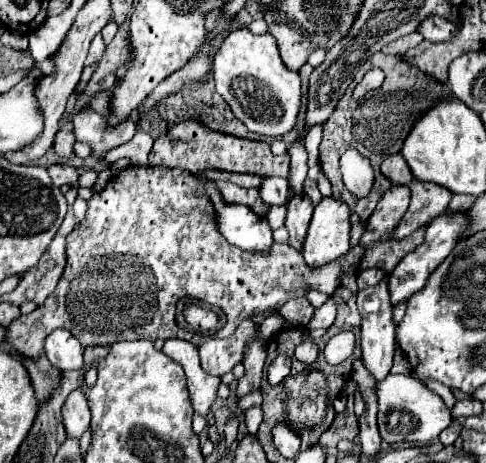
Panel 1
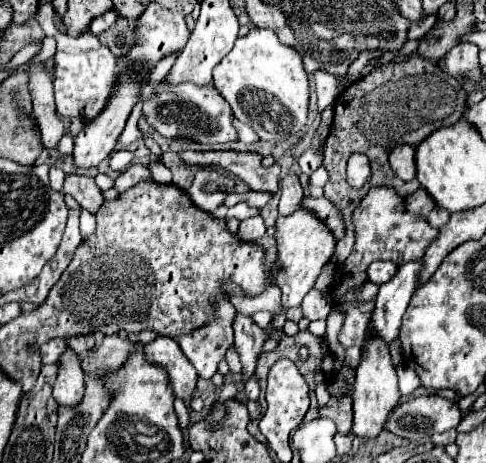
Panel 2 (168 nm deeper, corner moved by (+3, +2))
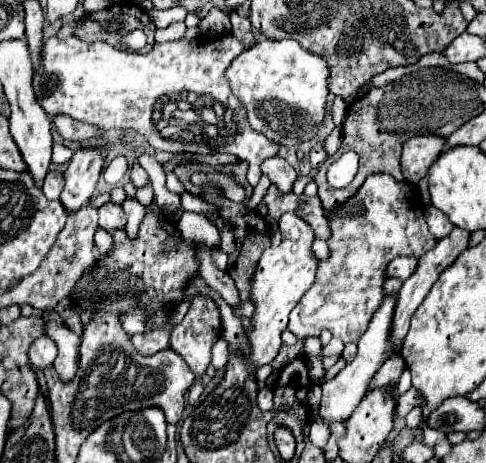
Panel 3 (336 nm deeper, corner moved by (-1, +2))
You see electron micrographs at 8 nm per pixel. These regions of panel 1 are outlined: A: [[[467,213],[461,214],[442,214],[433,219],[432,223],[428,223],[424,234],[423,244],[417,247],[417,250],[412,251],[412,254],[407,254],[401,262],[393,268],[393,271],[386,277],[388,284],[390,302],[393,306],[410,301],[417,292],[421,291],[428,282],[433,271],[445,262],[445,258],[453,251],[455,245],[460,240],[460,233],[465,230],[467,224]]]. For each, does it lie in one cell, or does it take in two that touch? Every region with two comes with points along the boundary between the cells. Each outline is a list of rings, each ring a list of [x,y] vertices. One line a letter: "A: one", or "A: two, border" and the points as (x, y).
A: one

